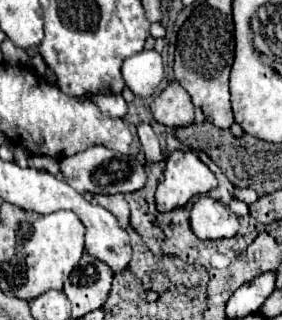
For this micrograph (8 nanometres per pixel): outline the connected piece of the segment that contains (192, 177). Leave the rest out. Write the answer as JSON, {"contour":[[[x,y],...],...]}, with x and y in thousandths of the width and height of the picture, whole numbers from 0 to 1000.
{"contour":[[[624,469],[610,475],[596,494],[589,494],[589,531],[582,531],[582,569],[560,575],[553,588],[553,606],[546,606],[546,625],[553,625],[553,650],[560,663],[589,669],[589,663],[610,663],[624,650],[660,650],[667,631],[688,619],[688,613],[716,613],[730,600],[745,600],[752,588],[766,588],[766,556],[759,544],[738,531],[738,519],[723,506],[709,506],[709,494],[674,475],[674,469]]]}

